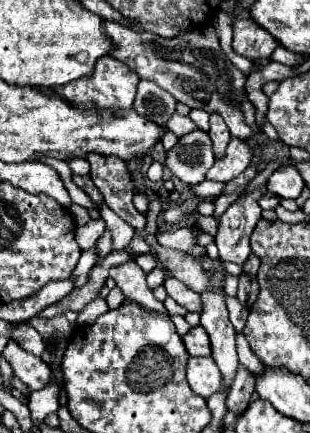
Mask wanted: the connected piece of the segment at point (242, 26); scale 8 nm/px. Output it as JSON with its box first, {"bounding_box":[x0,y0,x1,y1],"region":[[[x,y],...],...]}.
{"bounding_box":[233,18,279,62],"region":[[[235,18],[233,22],[233,50],[251,62],[269,58],[279,42],[251,18]]]}

